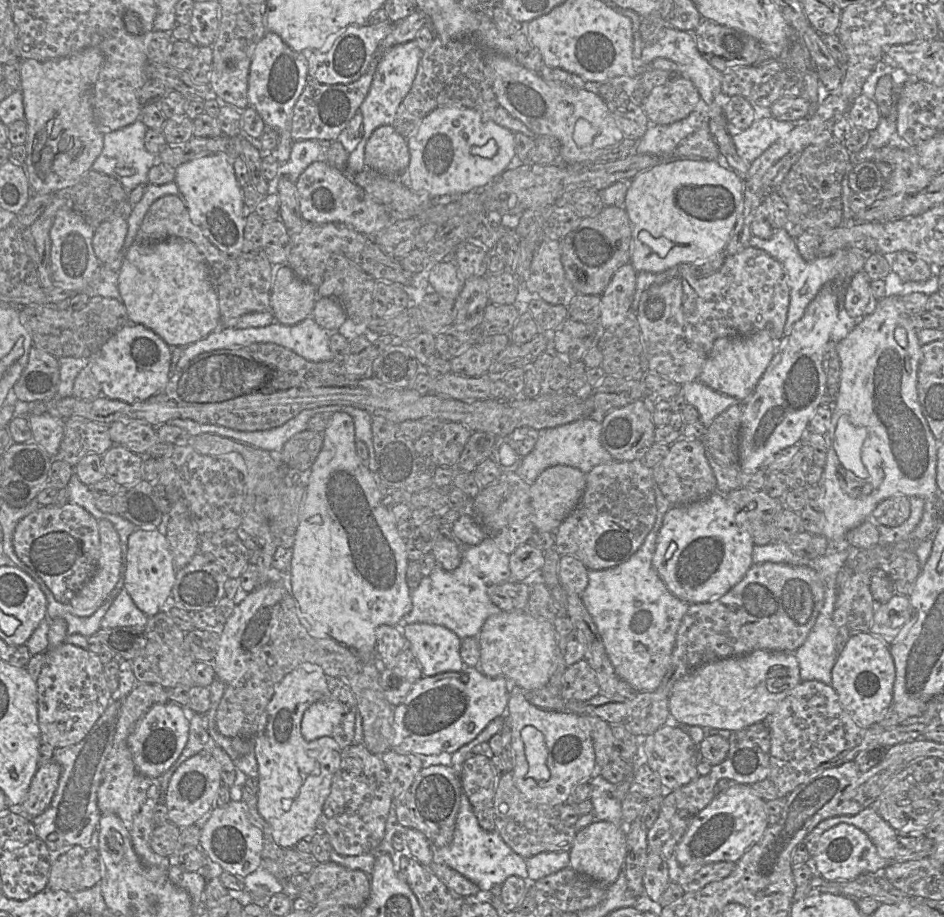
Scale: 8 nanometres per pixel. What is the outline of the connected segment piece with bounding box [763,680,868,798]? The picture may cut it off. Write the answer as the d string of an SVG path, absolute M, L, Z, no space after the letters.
M801 681L764 721L771 736L770 774L778 798L786 798L810 775L854 761L866 745L868 728L859 726L843 708L832 685Z

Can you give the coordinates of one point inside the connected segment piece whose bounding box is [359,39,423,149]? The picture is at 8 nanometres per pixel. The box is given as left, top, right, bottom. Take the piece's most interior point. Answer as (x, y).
(397, 69)

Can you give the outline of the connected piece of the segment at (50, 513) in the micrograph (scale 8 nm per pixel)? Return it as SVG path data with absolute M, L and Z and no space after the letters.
M70 501L63 505L38 507L17 523L13 547L18 558L43 580L54 598L69 604L97 571L100 559L97 520Z

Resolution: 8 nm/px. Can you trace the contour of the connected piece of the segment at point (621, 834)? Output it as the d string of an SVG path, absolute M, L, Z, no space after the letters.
M594 820L576 832L570 850L570 868L600 884L609 886L617 880L623 867L627 851L626 825L616 825L609 821Z

